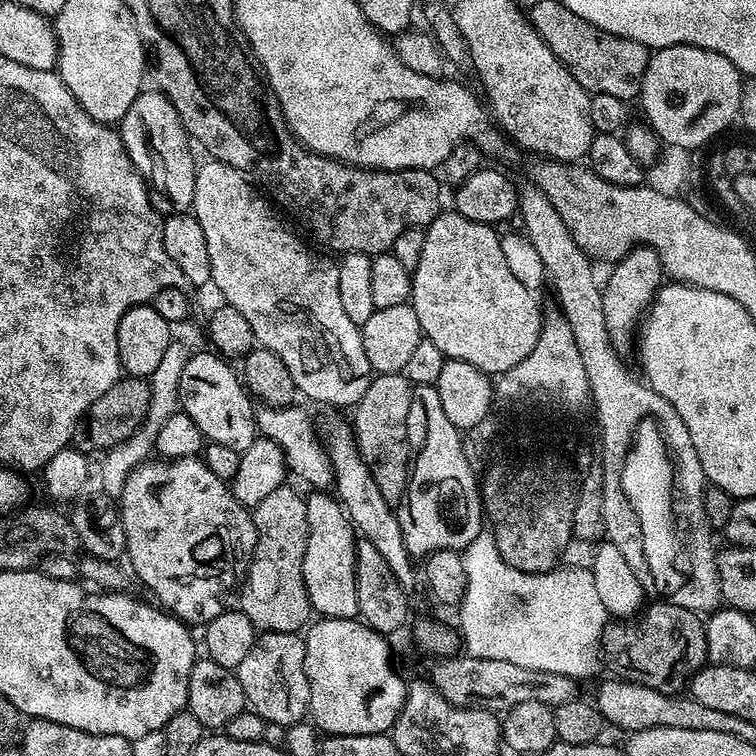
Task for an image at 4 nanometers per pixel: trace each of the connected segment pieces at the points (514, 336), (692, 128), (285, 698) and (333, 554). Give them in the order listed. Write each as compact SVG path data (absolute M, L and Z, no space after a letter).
M441 211L440 215L434 217L424 228L422 258L418 258L418 266L412 272L412 299L410 301L414 312L418 316L418 322L421 323L423 339L434 342L434 346L438 346L438 350L442 350L442 354L447 359L470 362L470 366L489 374L503 374L510 371L514 366L518 366L518 362L522 362L522 358L526 358L530 354L530 350L534 350L534 346L540 337L540 326L542 323L542 308L540 312L539 302L532 297L531 290L516 277L515 270L508 265L508 260L504 257L504 248L500 245L496 232L497 229L493 225L479 224L470 218L466 218L458 211Z
M675 44L657 48L649 55L638 105L644 111L643 119L648 127L665 145L695 150L694 148L702 147L707 140L714 139L719 132L726 131L732 123L737 123L744 85L740 71L734 66L734 62L730 62L730 58L722 58L722 54L714 54L698 46Z
M265 632L257 635L256 645L252 647L250 654L246 654L246 658L242 658L242 662L234 671L242 682L242 690L248 699L247 707L257 712L267 723L291 726L301 723L309 715L310 686L304 669L303 635L295 632Z
M316 490L305 499L308 537L306 538L306 554L302 558L302 578L306 582L306 594L312 603L313 613L320 618L342 618L355 620L359 617L358 590L354 590L354 566L356 565L357 533L354 531L348 513L344 511L339 499L332 500L324 490Z

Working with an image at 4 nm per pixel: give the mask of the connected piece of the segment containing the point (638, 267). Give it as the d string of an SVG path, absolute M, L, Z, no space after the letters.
M647 246L631 248L621 260L615 261L613 268L616 269L609 274L608 281L604 280L602 284L602 311L610 342L617 352L627 354L631 348L633 351L638 325L648 305L652 303L652 297L660 291L666 273L656 251Z

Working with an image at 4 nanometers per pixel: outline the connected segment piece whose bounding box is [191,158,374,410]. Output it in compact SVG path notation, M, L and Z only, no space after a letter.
M208 158L205 161L196 170L191 211L202 226L202 234L206 234L211 283L216 284L217 290L224 295L221 296L223 303L234 306L234 310L246 317L259 347L274 350L274 354L286 362L286 370L290 370L290 378L294 378L296 391L301 397L309 396L320 404L333 404L336 410L344 410L340 408L347 404L348 407L355 406L362 394L366 394L366 386L372 381L374 371L363 349L361 325L350 322L342 298L338 298L337 261L327 260L314 249L307 248L280 221L281 213L257 191L253 181L244 173L221 160Z

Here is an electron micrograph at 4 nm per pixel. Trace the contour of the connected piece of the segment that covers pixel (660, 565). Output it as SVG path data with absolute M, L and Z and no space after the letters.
M644 419L632 436L632 445L622 470L622 486L634 514L638 514L638 526L642 526L642 542L646 550L646 562L650 562L650 574L654 578L656 592L671 598L684 585L686 579L676 559L682 556L682 540L676 537L678 512L674 507L672 486L672 458L655 419Z

